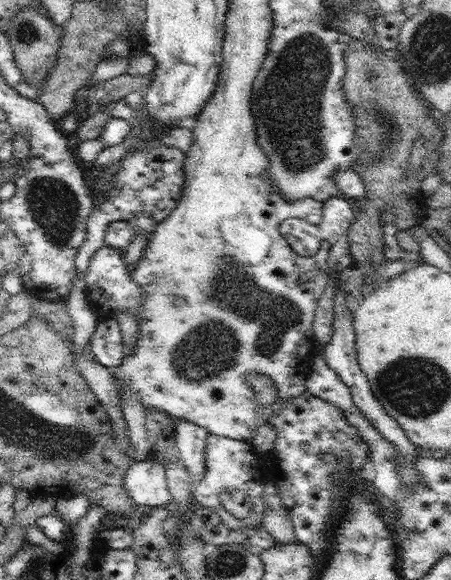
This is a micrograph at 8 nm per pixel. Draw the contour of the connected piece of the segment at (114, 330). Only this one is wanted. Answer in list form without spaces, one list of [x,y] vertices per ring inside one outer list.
[[[115,318],[101,319],[90,339],[91,353],[100,365],[114,370],[121,366],[125,358],[125,349],[121,329]]]

